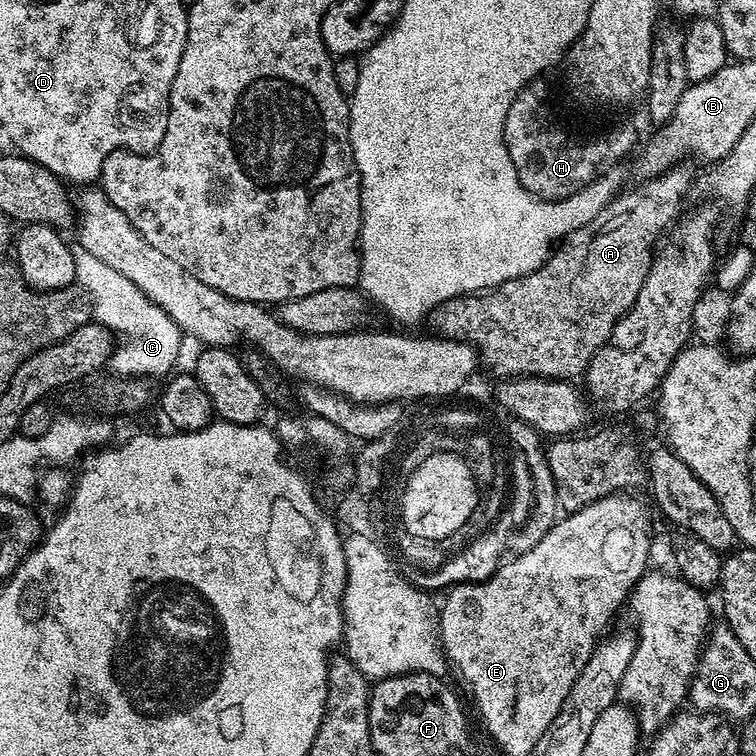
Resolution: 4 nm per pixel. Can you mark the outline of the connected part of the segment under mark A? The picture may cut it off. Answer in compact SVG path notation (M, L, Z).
M676 163L672 168L666 169L664 173L659 173L657 176L637 183L637 188L632 188L629 192L622 193L621 196L615 197L613 195L609 199L608 205L602 210L602 214L598 214L595 226L589 226L582 230L574 230L574 234L570 234L567 238L561 240L552 255L548 257L548 261L538 270L534 270L525 276L519 276L513 280L502 282L497 288L491 289L487 294L469 294L466 296L456 296L452 300L447 300L445 304L439 304L432 311L430 324L433 324L437 328L435 331L441 337L449 340L462 340L465 344L472 345L478 353L479 363L483 367L485 364L494 375L500 376L499 378L544 376L548 380L566 380L572 382L577 379L575 376L583 377L588 363L592 361L592 355L608 341L610 334L614 330L614 326L620 321L622 316L628 313L630 306L634 306L634 302L638 298L638 290L642 290L642 282L646 282L646 274L652 269L654 245L665 235L669 225L681 215L682 209L680 207L684 204L684 195L692 188L692 168L688 164L690 163Z

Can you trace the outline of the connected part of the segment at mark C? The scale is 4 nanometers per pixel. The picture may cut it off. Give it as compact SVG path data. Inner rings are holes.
M76 242L70 246L71 257L74 260L75 274L77 285L83 287L90 294L92 298L92 313L93 321L95 323L103 325L107 330L120 334L124 343L120 343L113 349L112 355L109 357L110 368L118 373L122 378L127 377L145 377L155 378L154 376L162 374L167 375L172 369L170 369L176 362L180 348L182 346L182 339L184 339L183 332L180 331L180 327L174 323L173 319L161 307L158 307L152 300L146 298L138 286L134 286L128 278L118 273L118 270L111 269L107 266L106 262L101 262L98 258L94 257L94 254L90 254L85 247L82 247L80 243Z

